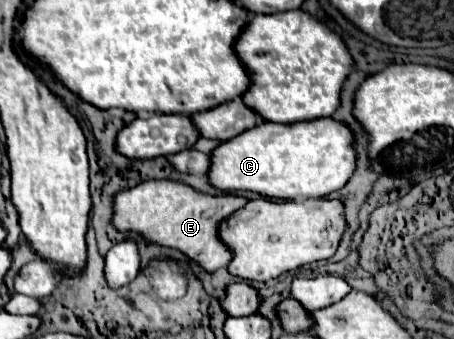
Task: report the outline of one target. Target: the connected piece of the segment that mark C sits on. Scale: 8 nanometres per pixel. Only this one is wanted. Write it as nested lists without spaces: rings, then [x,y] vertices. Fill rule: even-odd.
[[[334,118],[294,124],[262,122],[246,130],[246,134],[226,140],[210,156],[212,166],[208,178],[216,188],[224,192],[248,190],[282,200],[324,198],[340,190],[356,170],[354,132],[346,122]]]

